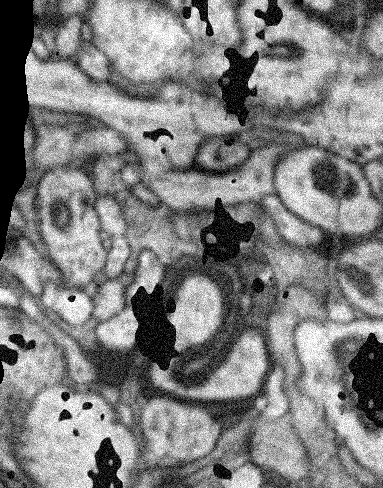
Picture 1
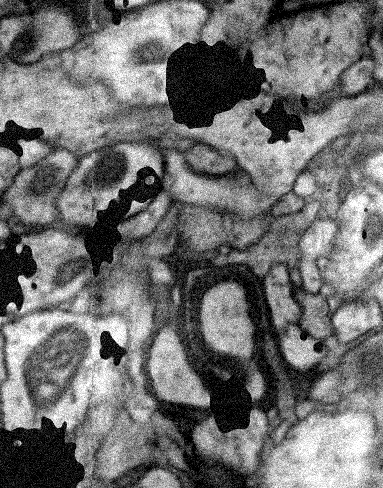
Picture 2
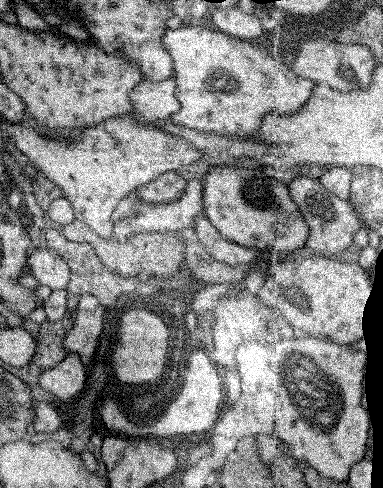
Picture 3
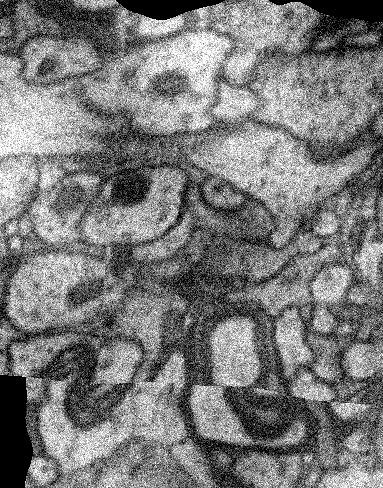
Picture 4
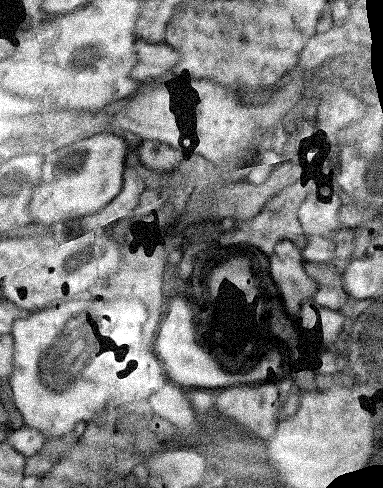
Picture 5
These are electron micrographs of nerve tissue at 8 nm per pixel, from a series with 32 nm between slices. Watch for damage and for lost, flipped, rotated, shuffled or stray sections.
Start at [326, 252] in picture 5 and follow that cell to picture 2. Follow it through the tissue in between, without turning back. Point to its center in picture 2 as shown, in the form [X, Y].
[312, 279]

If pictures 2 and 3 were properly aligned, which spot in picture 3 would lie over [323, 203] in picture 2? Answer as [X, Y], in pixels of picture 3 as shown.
[44, 231]

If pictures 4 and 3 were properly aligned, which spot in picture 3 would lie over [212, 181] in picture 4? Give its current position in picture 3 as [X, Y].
[175, 177]

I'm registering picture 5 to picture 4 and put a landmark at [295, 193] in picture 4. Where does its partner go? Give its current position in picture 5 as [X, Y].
[232, 140]

